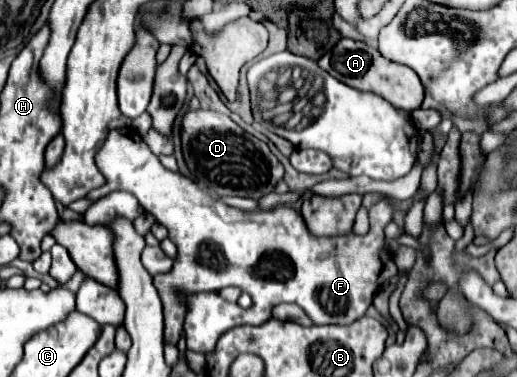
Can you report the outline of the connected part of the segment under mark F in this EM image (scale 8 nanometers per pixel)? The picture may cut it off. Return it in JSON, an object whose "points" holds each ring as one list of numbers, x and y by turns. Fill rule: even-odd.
{"points":[[115,129,109,131,103,147,95,155,97,167,107,179,107,183,99,189,93,189,87,199,97,201,103,195,111,191,129,191,137,197,141,207,155,217,157,223,165,225,169,231,169,239,177,245,179,259,173,263,173,269,165,275,155,275,153,283,161,295,163,311,165,311,165,341,171,339,173,343,179,341,179,333,185,321,185,333,187,333,187,347,199,353,213,351,219,335,223,335,227,329,235,325,261,325,271,317,271,309,279,303,297,303,315,325,351,325,353,321,361,319,371,305,371,297,375,289,391,279,397,273,397,267,391,259,391,255,383,247,383,227,391,221,391,205,387,201,379,201,369,211,371,229,367,235,357,237,353,233,333,239,315,239,305,223,303,217,289,209,289,207,275,207,269,211,241,211,235,207,229,207,221,203,219,199,211,197,207,191,197,187,189,177,183,177,181,173,173,173,161,165,161,161,151,153,147,143,141,139,141,135,135,129],[225,287,239,287,245,293,251,295,253,307,241,309,237,303,231,303,223,299,219,289],[199,293,191,299,189,311,183,295]]}

